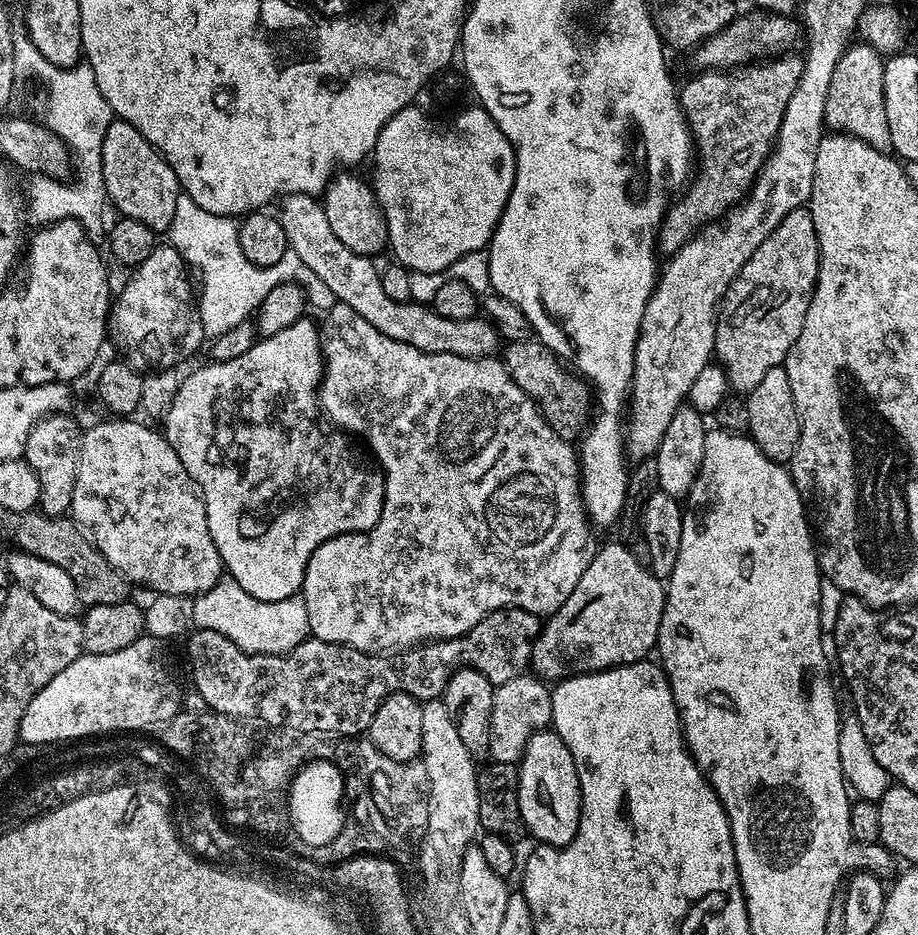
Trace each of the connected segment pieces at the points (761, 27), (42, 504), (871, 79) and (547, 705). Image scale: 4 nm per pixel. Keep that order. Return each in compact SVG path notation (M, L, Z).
M741 11L735 20L731 20L725 28L718 30L718 34L696 45L694 55L696 55L697 69L738 68L741 64L751 64L763 61L765 58L775 58L781 54L791 53L795 49L792 47L799 40L801 43L802 24L799 19L778 12L751 11Z
M53 412L44 416L30 430L26 438L25 462L38 474L40 487L39 511L46 516L62 516L71 513L74 498L74 482L78 478L78 462L80 461L80 437L82 427L68 412Z
M855 44L845 48L838 58L838 66L834 66L830 90L826 94L824 122L832 132L847 132L880 152L888 152L892 147L892 139L890 122L886 122L884 60L871 44Z
M532 674L510 678L510 682L495 685L494 706L490 710L490 734L487 755L498 764L516 764L524 755L524 747L535 732L543 732L552 722L552 694L545 681Z

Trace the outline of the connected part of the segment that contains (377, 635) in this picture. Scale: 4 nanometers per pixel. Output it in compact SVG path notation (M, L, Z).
M339 302L333 303L331 306L333 308L329 310L328 317L325 318L324 324L322 323L324 375L320 378L318 408L323 415L324 412L328 415L329 421L327 420L327 423L329 425L335 426L337 429L343 430L353 437L355 437L354 435L364 436L365 442L368 443L369 450L376 455L377 461L375 460L375 463L378 465L379 471L384 474L384 505L382 506L382 514L378 518L378 522L370 531L347 532L341 536L335 536L326 542L322 542L322 546L318 546L318 550L314 550L314 554L310 558L310 562L304 571L304 587L302 589L302 595L306 602L306 618L308 619L309 633L311 633L315 639L321 640L322 642L342 644L350 648L357 648L359 652L392 654L397 650L415 648L425 642L453 640L455 636L465 636L471 628L478 626L478 622L482 622L482 618L486 618L491 612L498 611L499 608L521 608L530 614L534 614L538 618L551 616L553 612L558 610L558 606L562 606L562 602L566 602L566 598L570 598L570 590L574 590L574 586L578 586L578 578L582 578L582 574L586 574L586 566L590 566L592 556L596 553L598 547L598 540L592 537L592 532L594 533L593 525L588 519L588 513L584 511L584 500L580 496L580 461L578 459L577 449L573 447L569 441L562 439L559 434L548 425L546 418L540 412L540 407L524 393L522 386L518 386L514 382L514 378L510 378L503 359L459 356L458 354L446 354L445 352L423 352L414 346L410 346L406 342L398 342L394 338L390 338L386 334L374 330L374 326L370 326L370 322L366 322L366 318L362 318L362 314L358 314L358 310L350 310L350 306Z

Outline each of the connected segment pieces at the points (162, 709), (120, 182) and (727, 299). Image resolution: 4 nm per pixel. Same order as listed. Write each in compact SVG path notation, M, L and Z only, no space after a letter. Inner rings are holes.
M145 634L130 642L130 646L114 650L114 654L82 654L66 670L50 678L26 706L21 738L60 740L62 734L80 736L99 729L133 729L163 716L179 716L182 686L164 672L164 664L170 659L164 646L163 639Z
M116 118L106 132L102 144L102 174L107 199L112 208L114 206L120 211L121 217L142 222L157 234L167 233L182 193L180 183L155 146L146 142L146 138L142 138L142 134L125 120Z
M807 207L795 208L772 233L754 250L752 257L742 266L742 270L730 282L723 300L716 313L716 351L715 359L724 368L728 379L728 387L733 393L747 394L762 382L766 370L779 368L788 357L790 346L798 338L802 330L802 322L806 318L806 310L810 306L812 291L816 288L820 251L818 238L814 230L811 211Z

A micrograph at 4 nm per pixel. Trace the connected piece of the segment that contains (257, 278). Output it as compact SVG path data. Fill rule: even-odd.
M218 214L200 216L200 244L192 244L192 256L196 256L196 260L204 256L204 248L208 248L208 244L228 244L228 256L204 256L204 260L200 260L200 264L204 264L204 270L198 274L198 280L204 283L204 289L201 292L199 289L198 307L205 337L226 334L226 330L238 326L238 322L249 319L259 309L262 298L266 298L266 294L270 294L274 286L287 280L306 286L309 297L328 296L326 282L322 282L322 278L318 278L318 274L310 271L302 258L298 258L298 254L290 250L282 254L281 260L274 262L274 266L265 268L254 266L248 261L246 254L242 254L242 246L232 252L232 227L237 221L234 219L230 224L224 224L224 216L221 220L216 220L217 217ZM232 256L236 256L236 260L232 260Z

